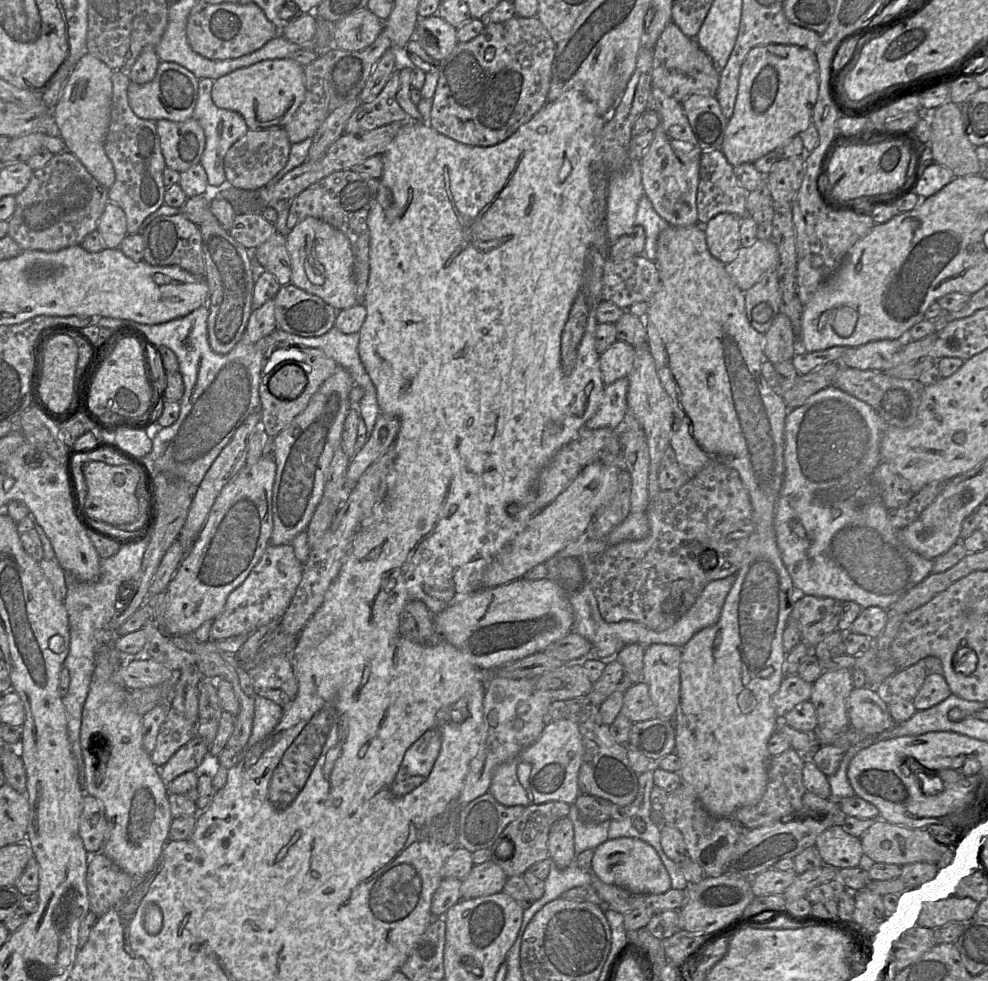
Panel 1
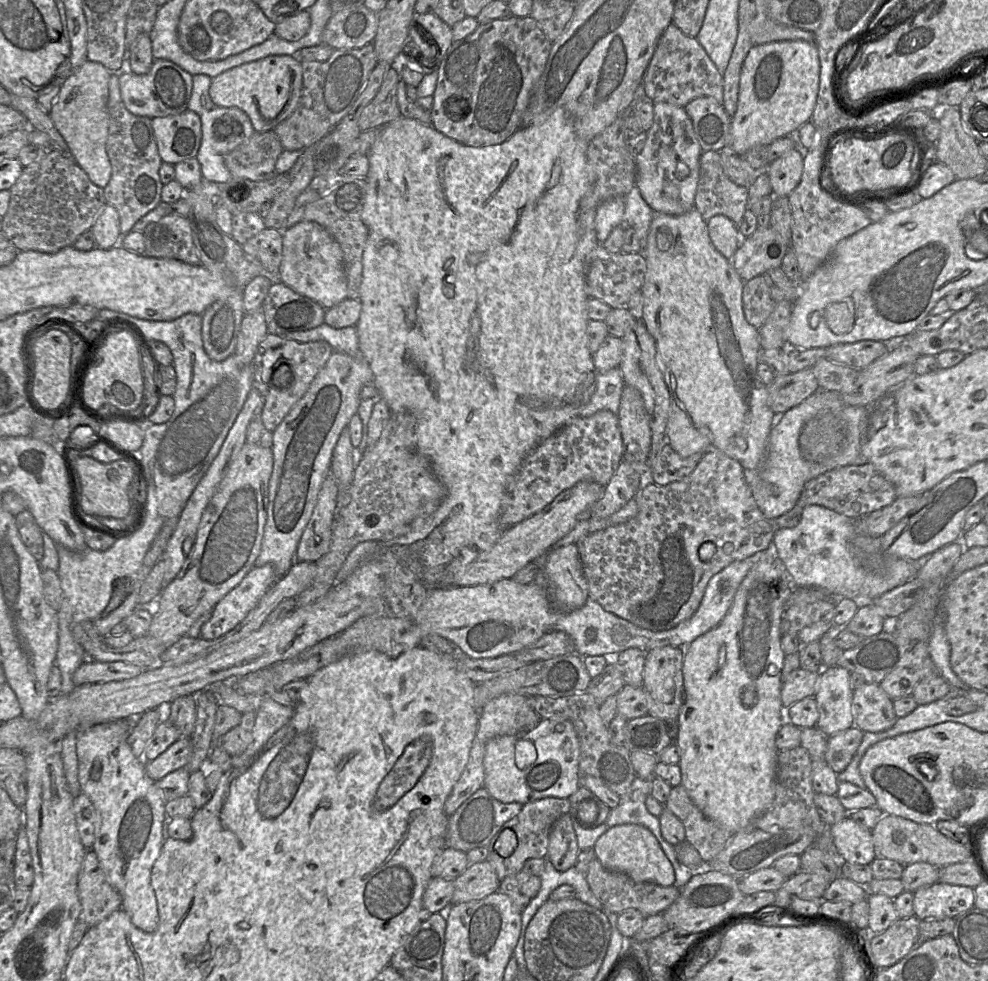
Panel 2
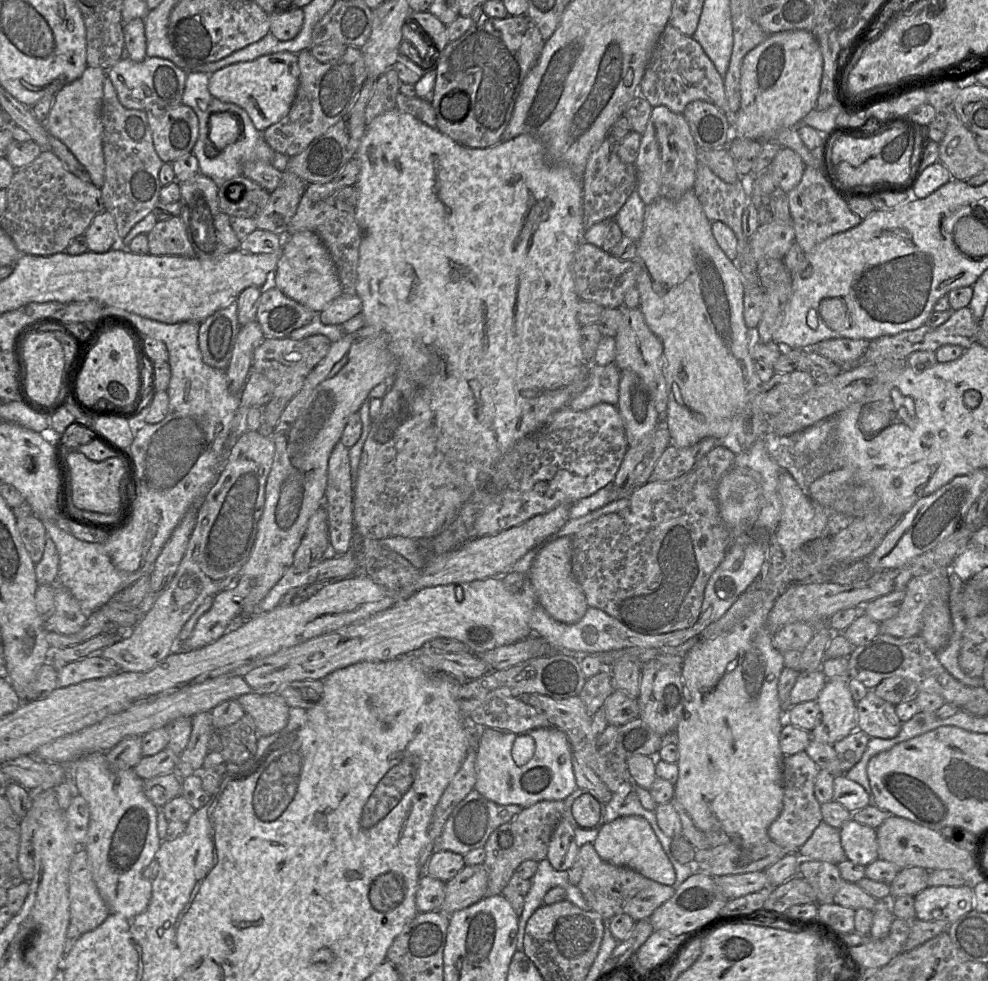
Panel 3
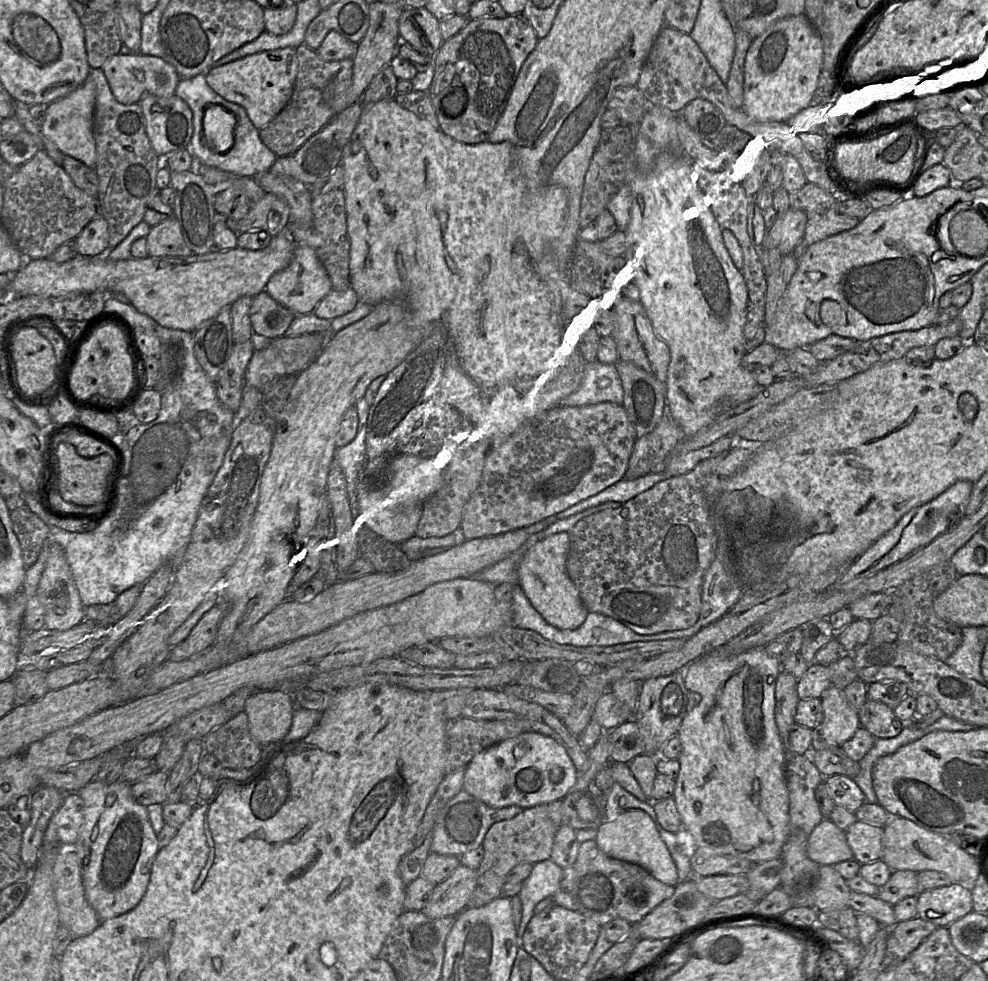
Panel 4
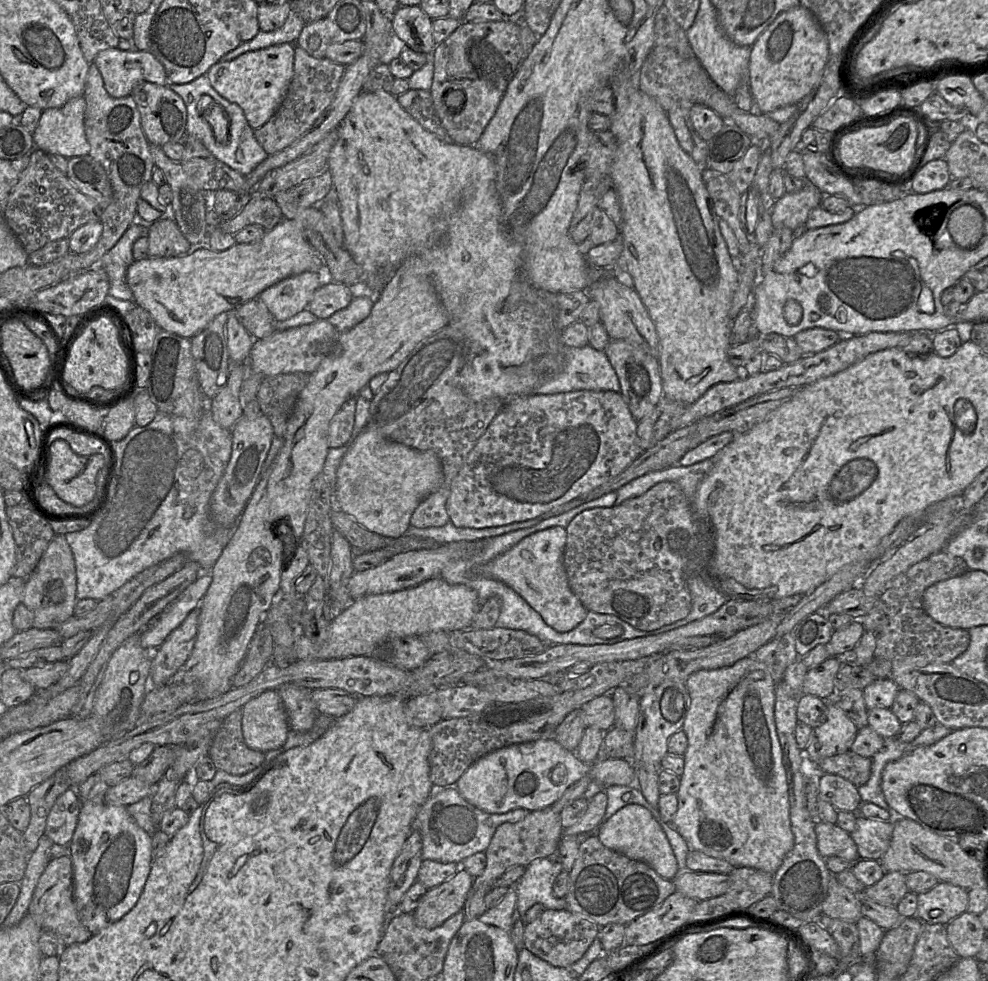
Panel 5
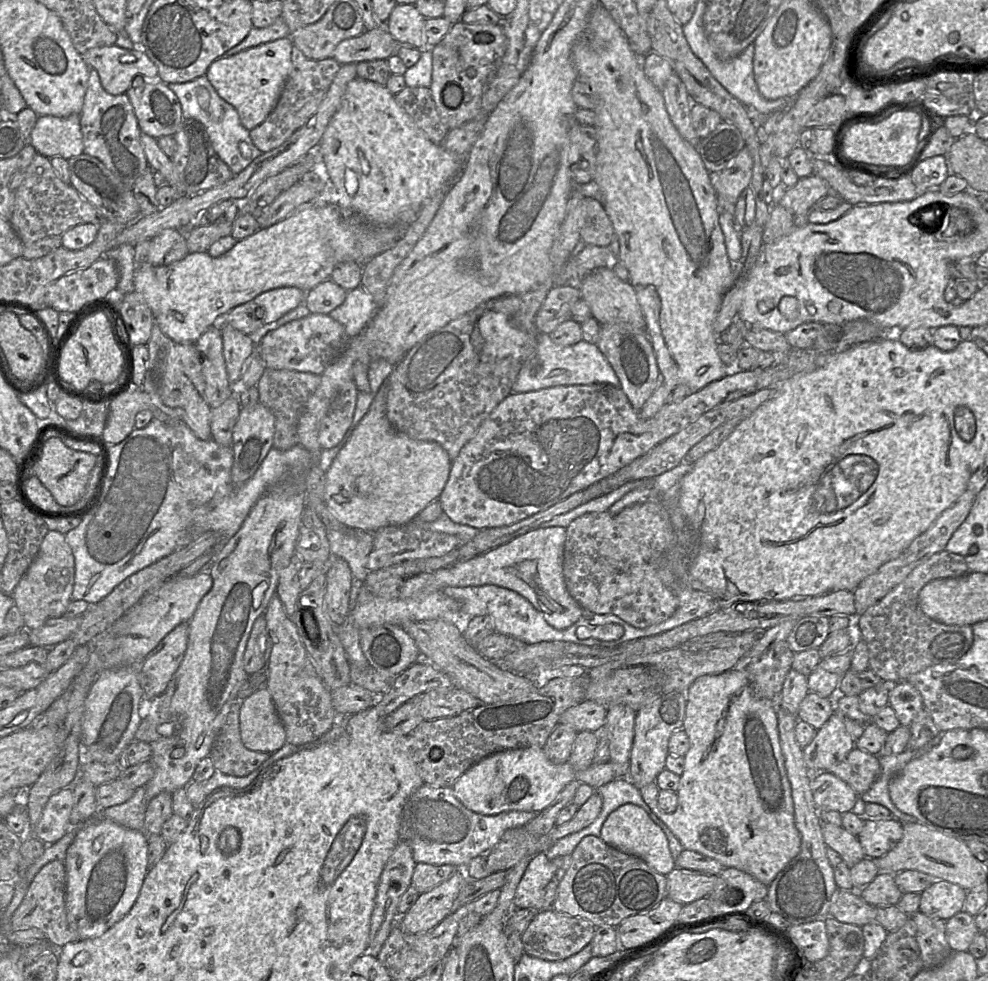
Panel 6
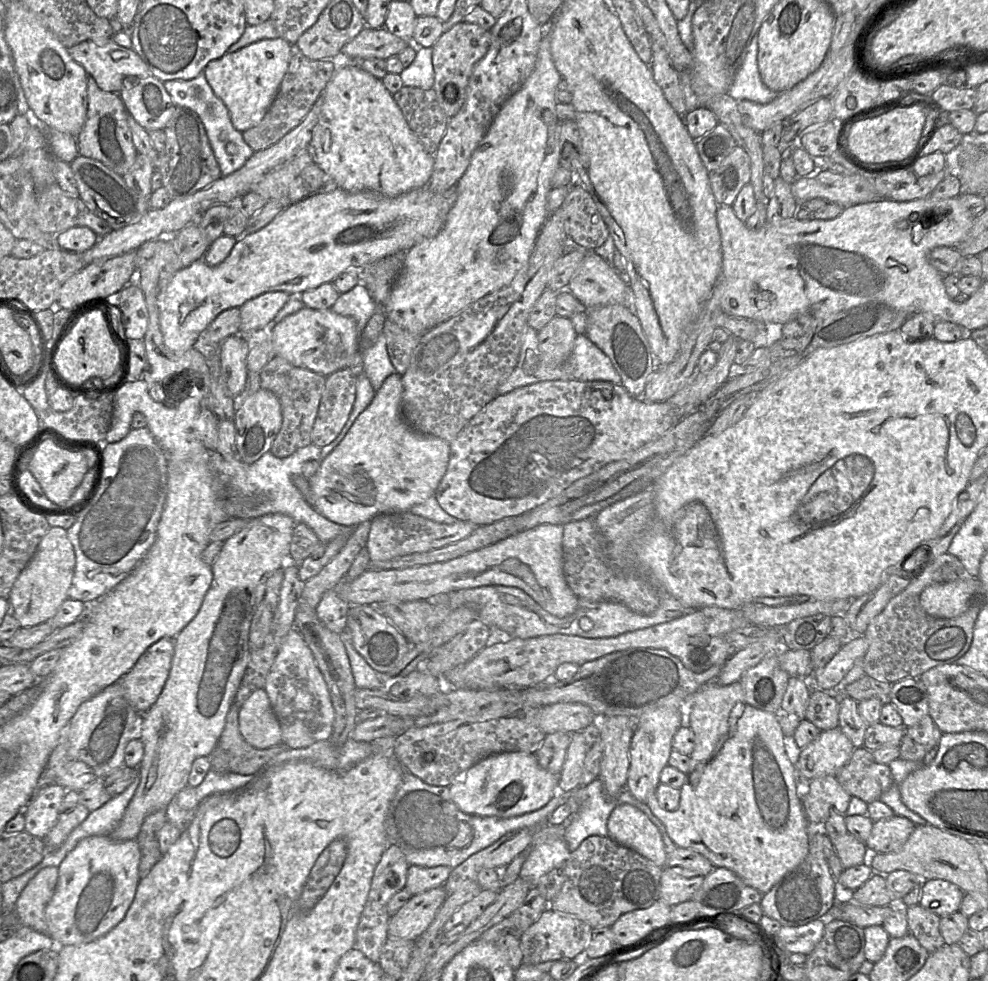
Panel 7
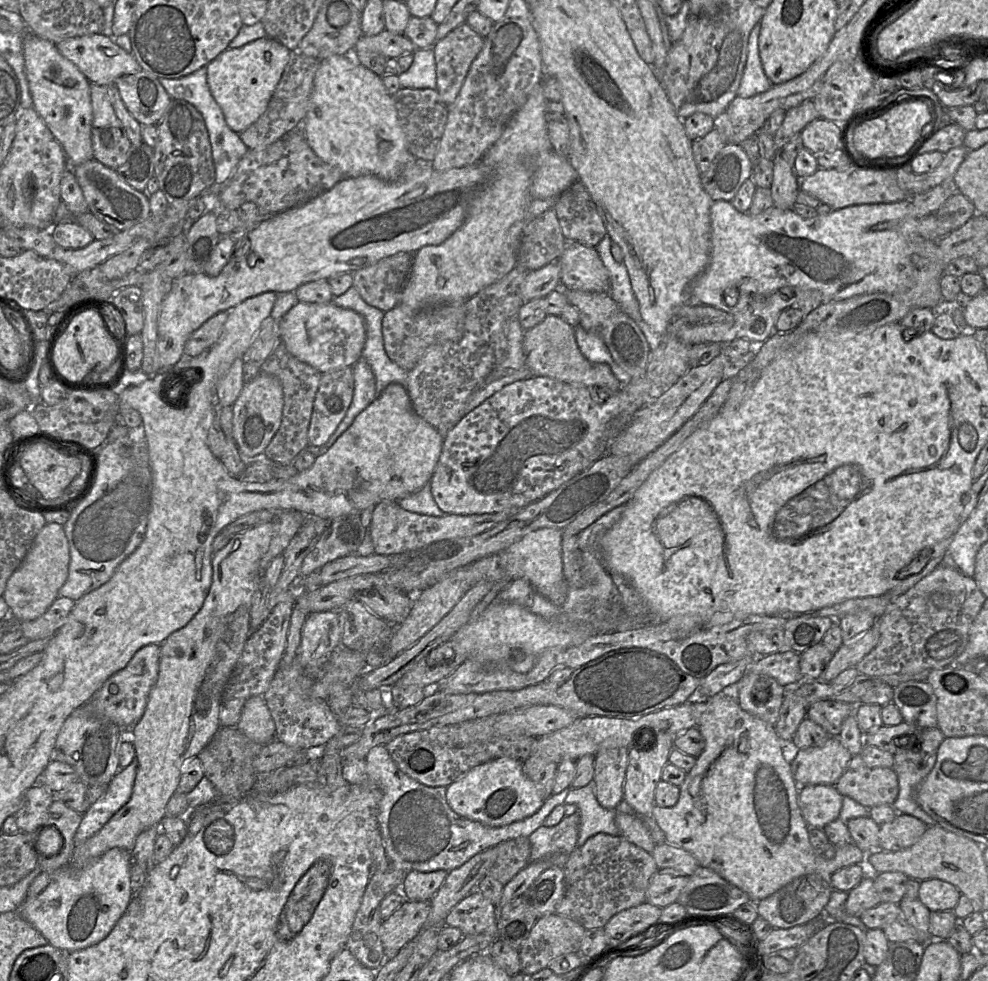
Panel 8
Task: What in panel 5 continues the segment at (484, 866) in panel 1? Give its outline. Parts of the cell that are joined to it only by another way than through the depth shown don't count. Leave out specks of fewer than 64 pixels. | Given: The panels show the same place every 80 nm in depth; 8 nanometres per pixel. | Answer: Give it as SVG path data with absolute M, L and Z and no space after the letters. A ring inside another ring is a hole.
M463 867L450 879L430 888L413 911L415 923L433 929L443 924L454 914L463 911L472 888L474 877Z

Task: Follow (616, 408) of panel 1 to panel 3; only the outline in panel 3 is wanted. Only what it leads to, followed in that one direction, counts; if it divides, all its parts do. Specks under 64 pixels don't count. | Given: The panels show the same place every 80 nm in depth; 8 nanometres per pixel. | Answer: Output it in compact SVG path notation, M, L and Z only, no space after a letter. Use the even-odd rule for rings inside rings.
M615 363L590 367L586 388L569 401L569 407L575 411L589 409L599 403L618 405L620 369Z

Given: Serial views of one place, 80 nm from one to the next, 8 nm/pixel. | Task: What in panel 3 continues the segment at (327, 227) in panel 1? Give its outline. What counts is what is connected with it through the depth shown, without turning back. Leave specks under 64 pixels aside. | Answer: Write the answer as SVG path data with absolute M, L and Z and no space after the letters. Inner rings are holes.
M300 231L286 236L282 242L281 256L274 271L274 282L282 293L320 313L334 299L341 296L342 286L330 253L320 237L311 231Z

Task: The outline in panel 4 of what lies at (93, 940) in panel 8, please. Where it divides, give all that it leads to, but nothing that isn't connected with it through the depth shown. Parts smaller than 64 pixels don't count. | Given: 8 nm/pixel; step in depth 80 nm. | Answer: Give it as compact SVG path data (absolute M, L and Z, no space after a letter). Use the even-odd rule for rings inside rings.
M92 779L79 790L84 803L84 822L74 845L81 859L85 896L97 913L100 923L134 909L143 898L150 879L150 870L160 847L146 806L135 801L131 783L119 779L107 784Z

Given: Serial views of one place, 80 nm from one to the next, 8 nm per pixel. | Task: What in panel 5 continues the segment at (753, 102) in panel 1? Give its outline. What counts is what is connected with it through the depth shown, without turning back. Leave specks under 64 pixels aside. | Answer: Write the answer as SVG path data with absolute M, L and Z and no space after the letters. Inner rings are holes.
M799 5L780 13L751 46L749 87L756 110L769 113L811 95L828 59L826 33L807 8Z

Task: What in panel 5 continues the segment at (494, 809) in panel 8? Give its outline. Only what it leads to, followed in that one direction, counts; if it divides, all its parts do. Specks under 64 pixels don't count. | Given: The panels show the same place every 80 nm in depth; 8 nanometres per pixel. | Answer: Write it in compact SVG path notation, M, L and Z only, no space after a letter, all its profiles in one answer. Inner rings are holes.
M554 738L492 751L476 760L454 786L466 801L488 813L506 813L517 808L536 811L551 807L572 784L586 775L603 787L620 785L639 789L635 765L630 759L598 758L593 763L584 763L576 752L567 750Z

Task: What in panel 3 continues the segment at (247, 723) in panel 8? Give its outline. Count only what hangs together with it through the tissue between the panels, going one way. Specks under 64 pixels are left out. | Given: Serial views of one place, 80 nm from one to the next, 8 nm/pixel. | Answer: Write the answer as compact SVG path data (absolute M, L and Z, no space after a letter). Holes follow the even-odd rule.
M278 692L265 695L249 693L237 700L245 713L253 718L259 736L278 733L286 727L290 707Z

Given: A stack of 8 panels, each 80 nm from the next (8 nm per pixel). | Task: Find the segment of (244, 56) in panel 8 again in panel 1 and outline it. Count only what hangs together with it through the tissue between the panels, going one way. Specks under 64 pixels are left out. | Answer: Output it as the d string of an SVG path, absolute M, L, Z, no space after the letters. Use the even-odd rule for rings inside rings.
M290 58L268 59L236 69L215 80L211 88L213 103L239 113L250 130L283 128L305 96L303 66Z

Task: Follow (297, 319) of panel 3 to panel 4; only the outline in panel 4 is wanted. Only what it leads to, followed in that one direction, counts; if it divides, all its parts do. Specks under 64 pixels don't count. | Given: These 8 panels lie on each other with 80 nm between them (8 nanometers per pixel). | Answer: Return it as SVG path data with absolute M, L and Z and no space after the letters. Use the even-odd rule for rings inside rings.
M266 291L253 297L250 320L253 332L268 339L282 337L296 315L271 298Z

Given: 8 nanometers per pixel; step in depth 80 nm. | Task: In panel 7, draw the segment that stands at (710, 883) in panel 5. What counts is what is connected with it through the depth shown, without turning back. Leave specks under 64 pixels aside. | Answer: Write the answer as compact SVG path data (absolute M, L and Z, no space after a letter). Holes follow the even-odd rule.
M664 867L660 880L660 900L670 906L691 900L704 877L681 867Z

